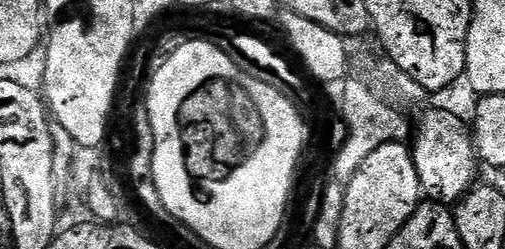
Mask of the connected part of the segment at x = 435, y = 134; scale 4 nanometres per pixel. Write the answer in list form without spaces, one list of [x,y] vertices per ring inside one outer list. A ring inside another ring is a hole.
[[[434,107],[428,112],[420,113],[418,125],[416,122],[412,128],[412,155],[422,183],[422,191],[431,201],[450,206],[475,187],[474,137],[468,124],[455,115]]]

